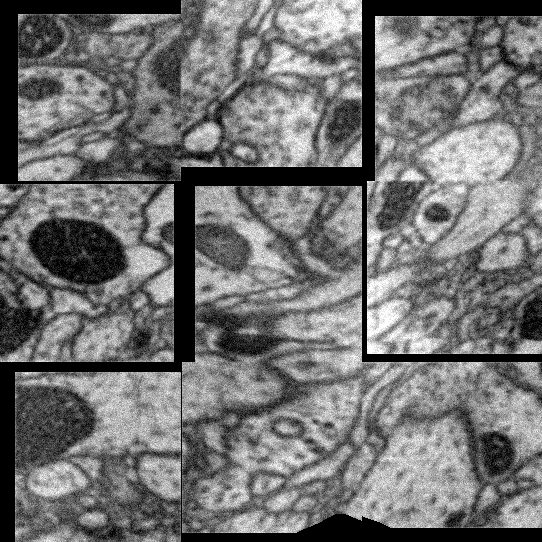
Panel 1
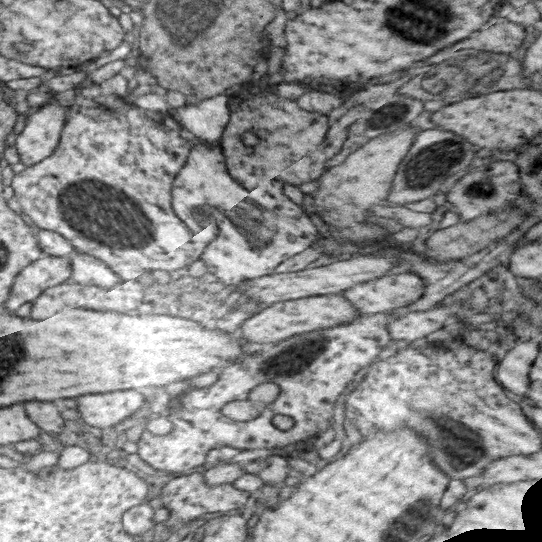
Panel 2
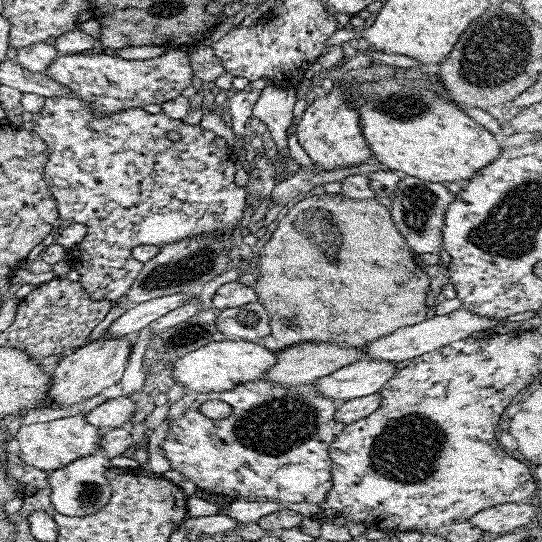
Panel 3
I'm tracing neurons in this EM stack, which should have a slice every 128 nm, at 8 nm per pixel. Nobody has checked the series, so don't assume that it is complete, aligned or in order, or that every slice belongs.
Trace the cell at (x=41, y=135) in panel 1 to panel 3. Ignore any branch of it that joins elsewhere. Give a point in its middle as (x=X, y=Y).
(x=100, y=82)

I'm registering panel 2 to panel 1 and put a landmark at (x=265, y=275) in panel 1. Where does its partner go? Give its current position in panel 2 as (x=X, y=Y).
(x=285, y=239)

